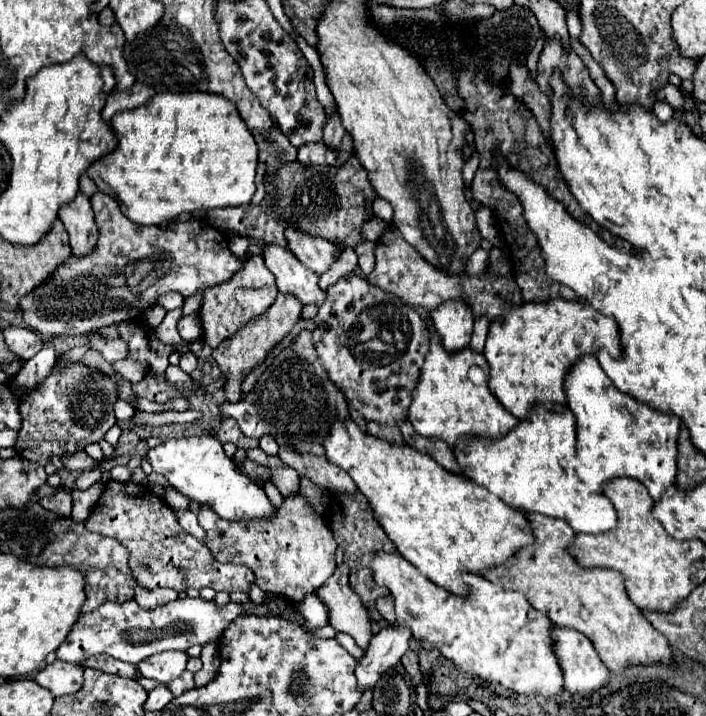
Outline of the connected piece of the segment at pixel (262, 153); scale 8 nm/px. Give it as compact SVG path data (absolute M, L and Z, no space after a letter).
M273 130L269 138L263 138L253 132L259 146L259 160L267 162L267 174L279 166L279 162L289 162L297 158L297 148L287 140L287 136L281 134L281 130Z

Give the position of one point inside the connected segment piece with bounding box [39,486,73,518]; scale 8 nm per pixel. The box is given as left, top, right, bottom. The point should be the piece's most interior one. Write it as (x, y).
(60, 502)

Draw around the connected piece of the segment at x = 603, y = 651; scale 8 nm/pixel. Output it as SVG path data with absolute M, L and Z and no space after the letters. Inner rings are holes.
M529 514L529 522L531 528L535 528L535 546L523 550L523 554L519 554L515 562L507 562L503 570L491 570L487 580L505 590L523 592L531 606L545 612L553 624L585 634L613 674L623 674L633 666L679 664L667 638L663 638L629 600L623 574L611 568L583 568L571 554L575 532L567 522L541 514Z

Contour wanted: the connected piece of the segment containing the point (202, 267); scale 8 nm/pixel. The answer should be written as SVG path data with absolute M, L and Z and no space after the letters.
M101 192L91 196L91 206L93 206L95 222L99 228L99 242L93 254L81 260L75 260L71 256L71 262L63 264L55 272L55 276L51 276L45 282L45 286L39 286L19 302L25 322L31 328L45 334L45 338L59 336L59 334L97 332L103 326L117 324L127 318L135 318L143 314L147 308L155 306L157 298L167 292L179 292L185 298L189 298L197 292L203 292L207 288L213 288L231 280L233 274L243 270L243 266L251 258L251 254L245 254L241 258L235 256L227 246L227 238L213 226L201 224L203 220L177 222L177 224L171 224L167 230L159 226L139 226L119 210L119 204L115 202L115 198Z

